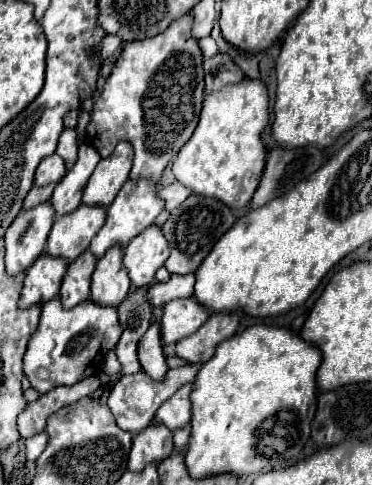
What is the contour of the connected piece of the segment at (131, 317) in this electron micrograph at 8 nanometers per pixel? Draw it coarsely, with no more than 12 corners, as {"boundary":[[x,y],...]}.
{"boundary":[[149,286],[133,288],[117,306],[123,328],[115,354],[121,376],[141,370],[137,344],[149,330]]}

